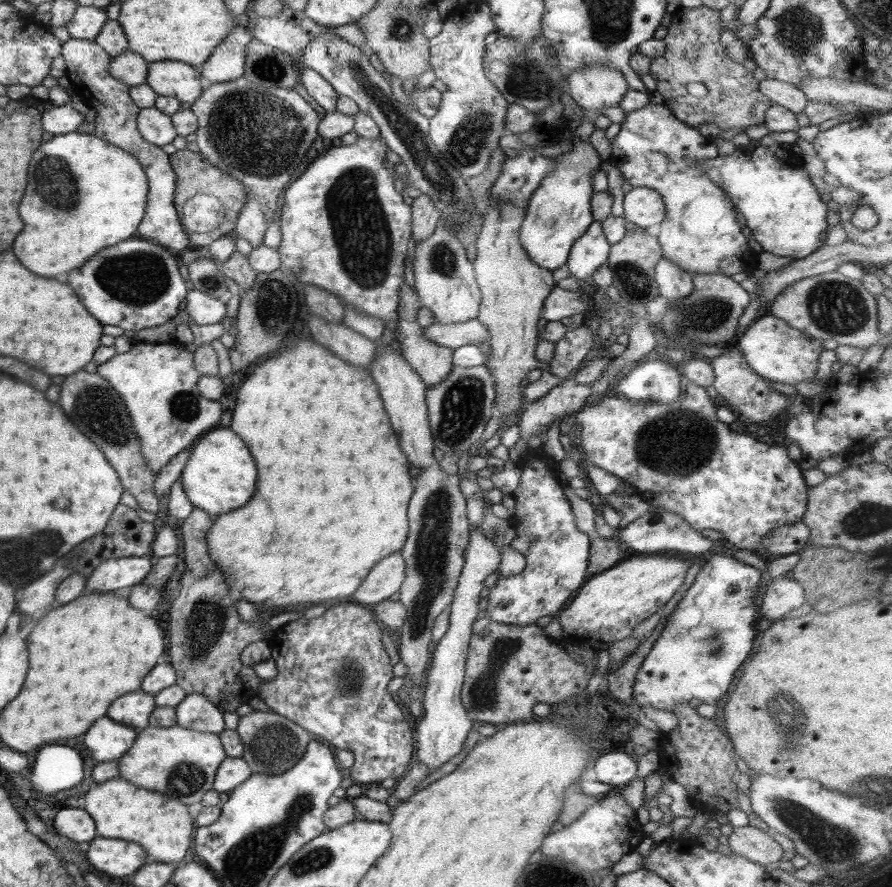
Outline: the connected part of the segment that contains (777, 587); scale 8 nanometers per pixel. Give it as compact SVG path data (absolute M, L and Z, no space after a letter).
M787 576L774 577L762 594L759 618L780 621L805 602L803 586Z

